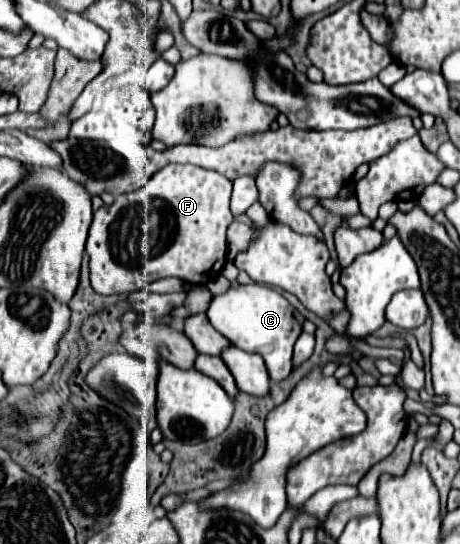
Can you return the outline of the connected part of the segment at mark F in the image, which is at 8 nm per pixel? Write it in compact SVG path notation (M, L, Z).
M169 164L149 178L149 182L127 194L115 196L111 206L101 206L93 214L93 222L87 238L87 254L91 258L91 286L99 294L129 294L133 292L133 270L141 270L149 280L167 276L181 278L189 284L209 284L215 280L227 256L225 232L233 214L229 210L231 180L215 170L207 170L193 164Z

